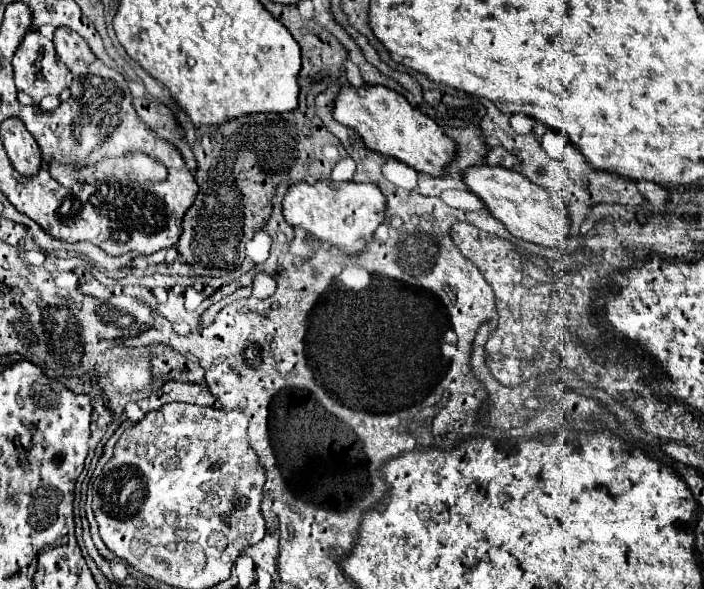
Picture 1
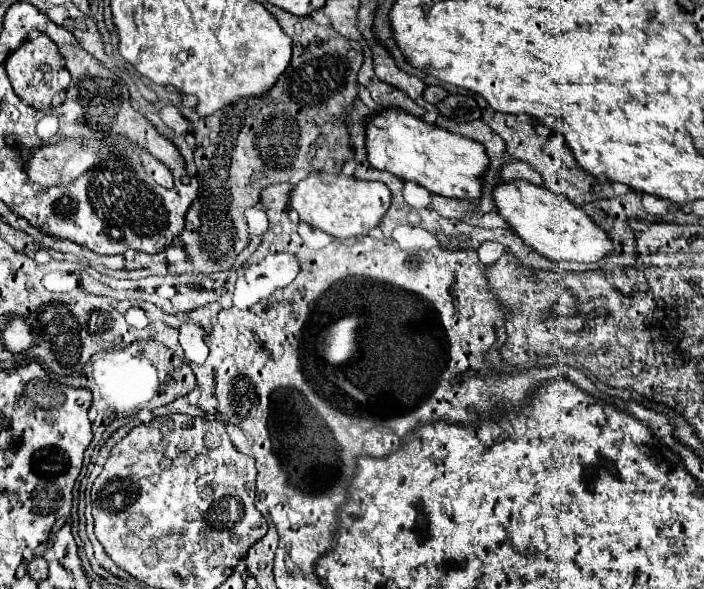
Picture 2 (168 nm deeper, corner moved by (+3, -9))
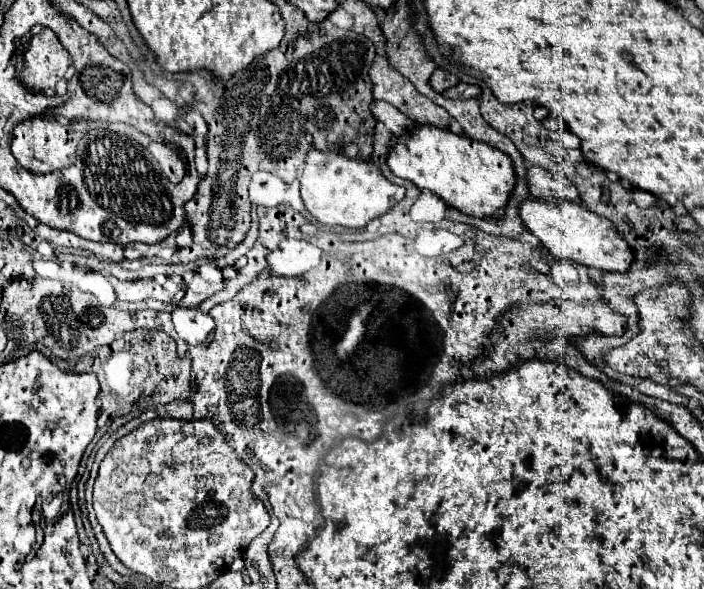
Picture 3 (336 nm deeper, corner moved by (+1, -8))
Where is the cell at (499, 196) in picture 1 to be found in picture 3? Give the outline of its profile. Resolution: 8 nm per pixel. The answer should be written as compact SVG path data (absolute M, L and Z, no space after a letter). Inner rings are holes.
M530 197L520 203L518 213L522 217L524 227L554 255L554 259L568 259L572 263L620 273L624 273L634 259L632 249L616 233L614 225L606 217L588 211L582 203L562 199L540 201L536 197Z

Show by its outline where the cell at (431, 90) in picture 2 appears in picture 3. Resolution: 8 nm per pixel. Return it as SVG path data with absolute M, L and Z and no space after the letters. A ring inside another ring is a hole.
M436 69L436 71L432 73L432 77L430 77L430 85L432 85L432 89L434 89L436 93L444 93L446 89L458 85L458 79L456 79L454 75L442 71L442 69Z

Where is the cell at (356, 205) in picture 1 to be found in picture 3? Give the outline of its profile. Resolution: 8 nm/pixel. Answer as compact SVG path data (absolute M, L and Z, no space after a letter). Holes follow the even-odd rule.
M310 149L300 177L300 195L306 209L318 223L328 227L364 229L372 219L388 213L404 193L406 189L384 179L374 163L348 159L338 151Z

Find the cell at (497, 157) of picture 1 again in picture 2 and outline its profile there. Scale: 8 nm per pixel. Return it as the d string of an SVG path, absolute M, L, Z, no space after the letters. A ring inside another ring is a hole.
M510 160L502 166L502 172L500 172L500 178L502 182L516 182L516 180L526 180L534 186L544 186L544 180L542 176L532 168L528 166L526 162L520 162L520 160Z

